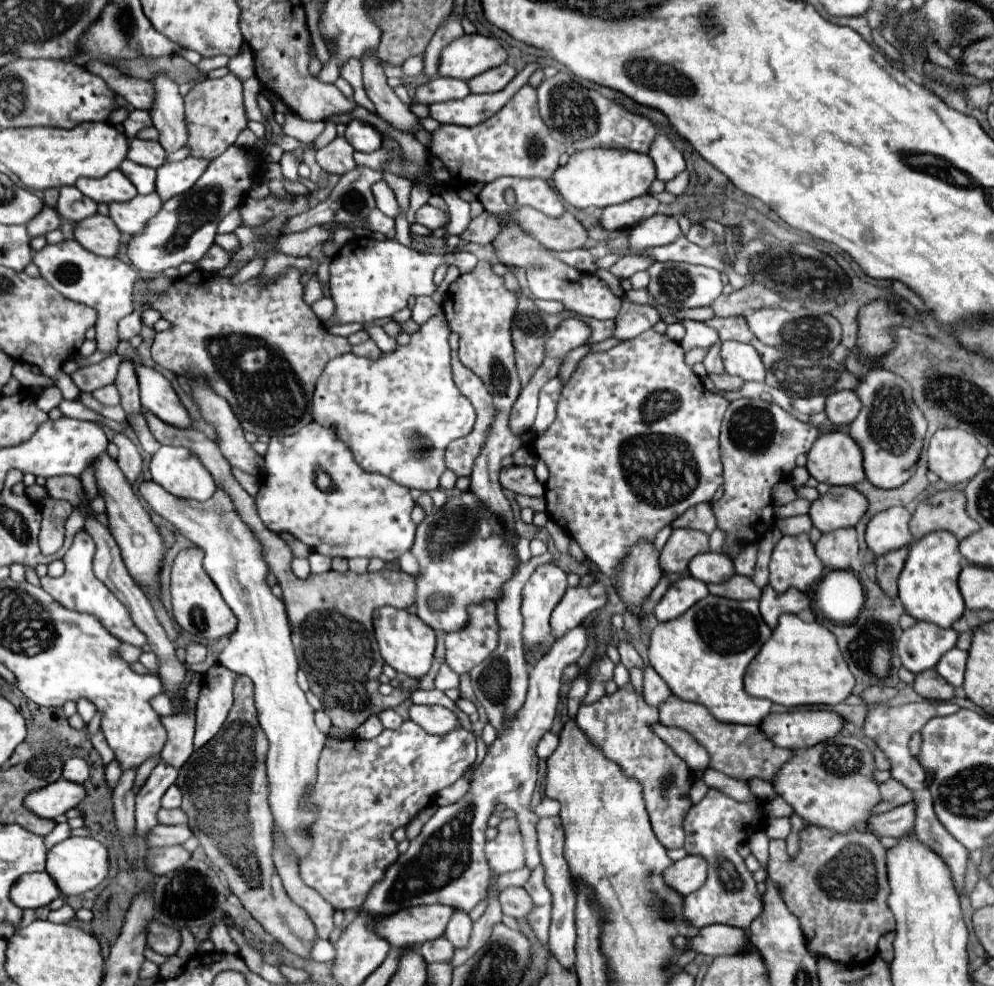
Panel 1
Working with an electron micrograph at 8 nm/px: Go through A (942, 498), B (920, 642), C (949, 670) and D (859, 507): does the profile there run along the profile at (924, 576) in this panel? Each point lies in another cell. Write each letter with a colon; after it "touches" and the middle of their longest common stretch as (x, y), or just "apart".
A: touches (938, 530)
B: touches (933, 624)
C: apart
D: apart

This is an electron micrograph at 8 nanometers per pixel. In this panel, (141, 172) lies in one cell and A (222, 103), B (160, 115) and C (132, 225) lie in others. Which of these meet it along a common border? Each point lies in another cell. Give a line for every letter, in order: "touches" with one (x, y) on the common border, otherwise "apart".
A: apart
B: apart
C: touches (145, 193)

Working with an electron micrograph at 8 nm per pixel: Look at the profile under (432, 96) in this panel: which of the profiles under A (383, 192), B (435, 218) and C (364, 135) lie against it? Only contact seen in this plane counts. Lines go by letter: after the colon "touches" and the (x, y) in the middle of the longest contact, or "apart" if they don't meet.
A: apart
B: apart
C: apart

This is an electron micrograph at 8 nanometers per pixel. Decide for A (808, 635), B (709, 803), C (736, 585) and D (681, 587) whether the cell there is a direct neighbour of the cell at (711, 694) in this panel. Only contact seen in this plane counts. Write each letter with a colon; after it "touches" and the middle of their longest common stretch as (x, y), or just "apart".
A: touches (746, 670)
B: apart
C: touches (732, 598)
D: touches (684, 612)

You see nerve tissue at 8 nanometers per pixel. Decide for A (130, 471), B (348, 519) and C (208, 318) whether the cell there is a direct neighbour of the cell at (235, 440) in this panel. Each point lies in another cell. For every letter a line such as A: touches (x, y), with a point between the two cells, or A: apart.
A: apart
B: touches (264, 467)
C: touches (222, 399)

